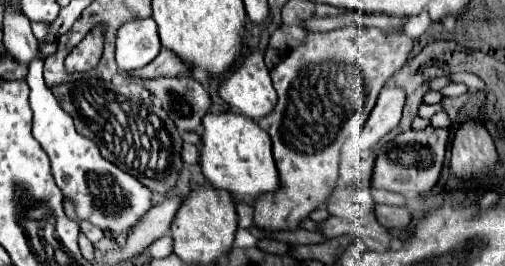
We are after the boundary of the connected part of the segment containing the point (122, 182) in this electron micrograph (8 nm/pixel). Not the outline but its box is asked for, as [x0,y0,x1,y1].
[27,54,151,236]

